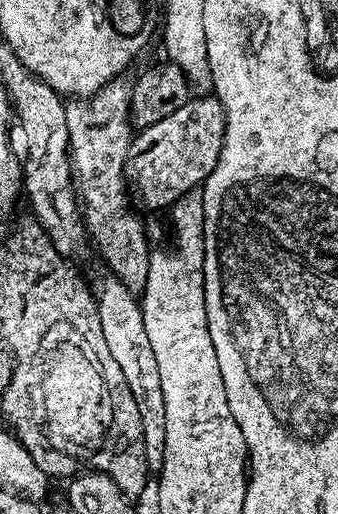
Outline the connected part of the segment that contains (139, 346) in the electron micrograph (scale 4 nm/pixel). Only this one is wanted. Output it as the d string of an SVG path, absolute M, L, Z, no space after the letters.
M104 273L92 280L93 300L97 302L99 325L103 325L103 337L115 357L123 377L127 377L127 389L135 397L139 408L139 421L143 421L143 441L145 456L150 472L160 472L165 463L165 438L167 437L167 409L163 401L163 381L159 381L159 365L155 362L155 353L151 350L151 341L147 338L147 325L143 325L143 313L134 290L112 273Z

